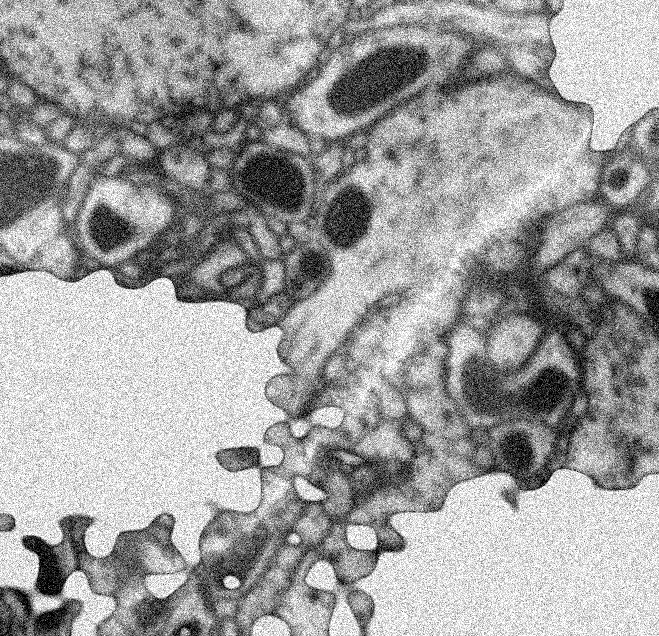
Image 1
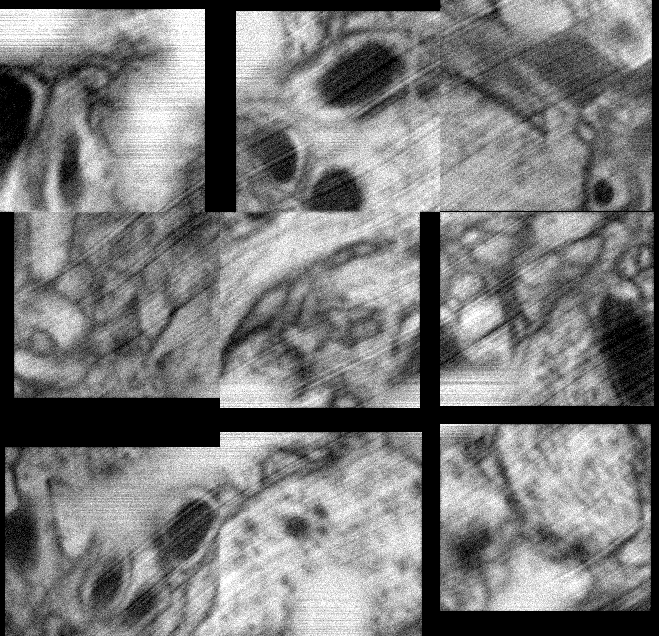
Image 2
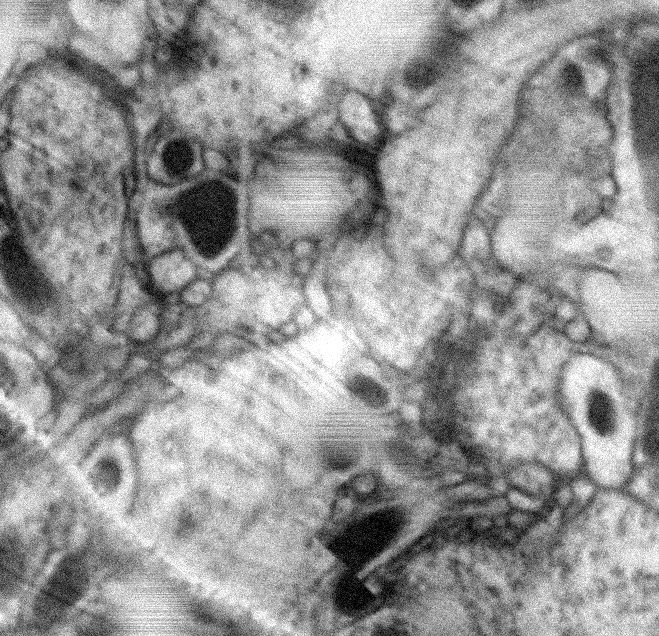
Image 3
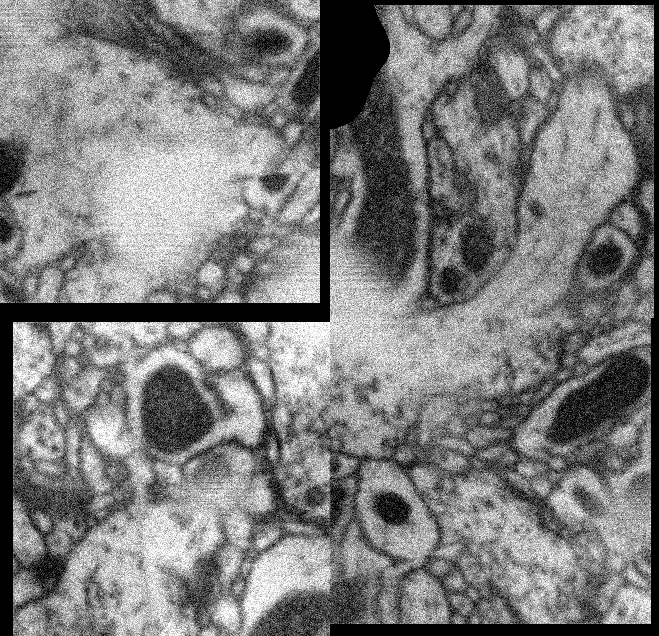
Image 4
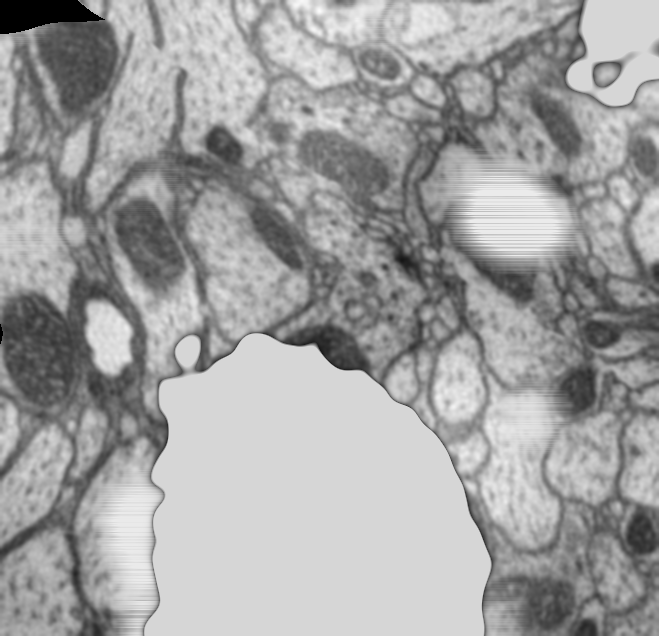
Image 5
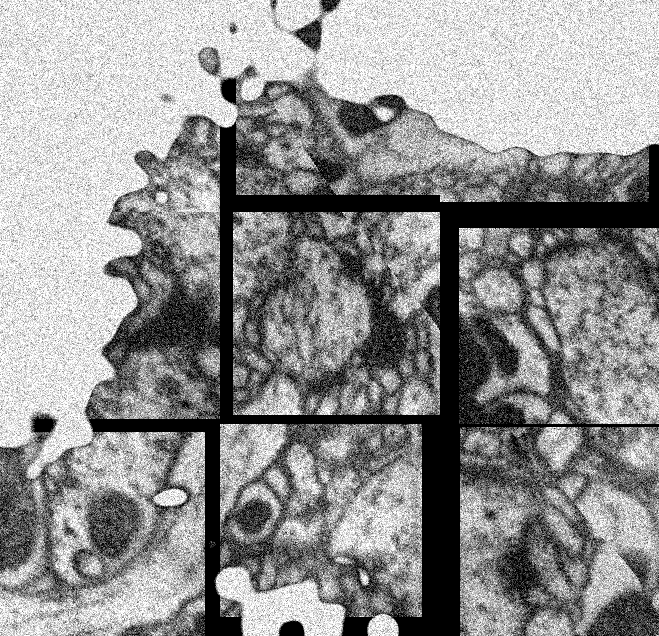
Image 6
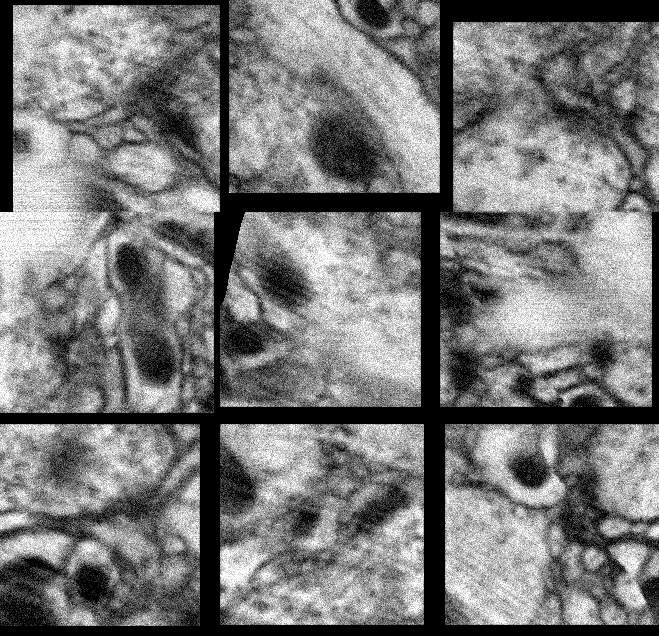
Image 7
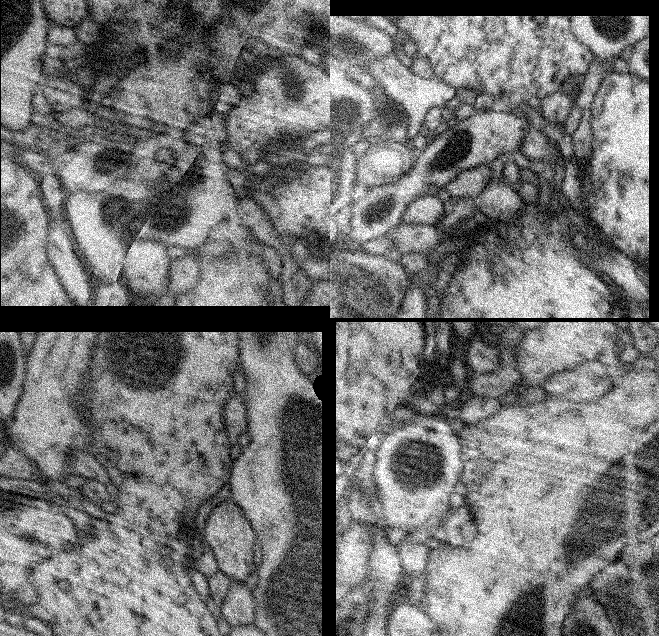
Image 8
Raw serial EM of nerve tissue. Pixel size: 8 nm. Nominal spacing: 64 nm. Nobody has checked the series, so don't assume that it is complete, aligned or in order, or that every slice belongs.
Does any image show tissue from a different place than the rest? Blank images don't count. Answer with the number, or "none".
5

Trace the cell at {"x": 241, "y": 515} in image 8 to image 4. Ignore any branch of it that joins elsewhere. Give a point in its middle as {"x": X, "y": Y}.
{"x": 433, "y": 13}

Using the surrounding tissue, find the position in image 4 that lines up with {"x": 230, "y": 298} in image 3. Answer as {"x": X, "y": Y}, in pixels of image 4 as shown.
{"x": 122, "y": 292}

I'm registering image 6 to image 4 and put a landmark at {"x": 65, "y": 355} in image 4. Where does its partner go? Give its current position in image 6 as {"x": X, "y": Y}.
{"x": 376, "y": 308}

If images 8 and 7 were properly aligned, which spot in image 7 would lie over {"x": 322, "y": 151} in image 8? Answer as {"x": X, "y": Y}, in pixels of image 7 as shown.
{"x": 479, "y": 340}

